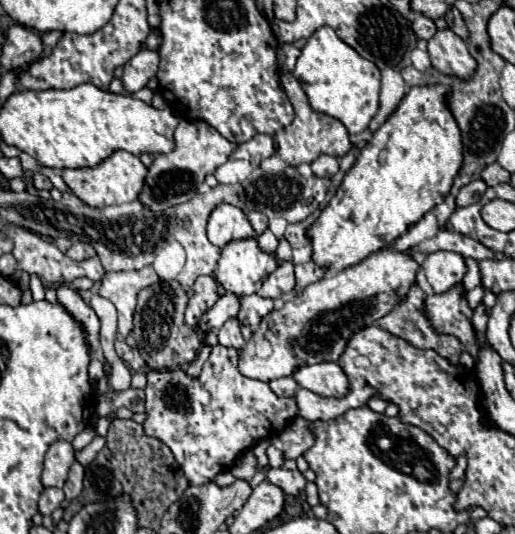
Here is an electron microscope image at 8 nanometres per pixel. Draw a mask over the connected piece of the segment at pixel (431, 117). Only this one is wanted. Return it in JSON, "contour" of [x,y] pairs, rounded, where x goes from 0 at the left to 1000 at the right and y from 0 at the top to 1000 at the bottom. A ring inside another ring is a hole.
{"contour":[[[864,159],[798,163],[767,212],[705,275],[693,305],[670,324],[650,369],[639,376],[631,395],[623,395],[619,410],[596,429],[596,444],[608,463],[604,485],[619,500],[662,507],[705,489],[717,474],[736,470],[771,444],[786,440],[802,418],[810,418],[829,395],[864,373],[899,305],[895,245],[868,200],[868,178],[872,163]]]}

